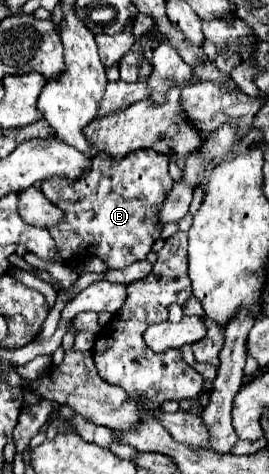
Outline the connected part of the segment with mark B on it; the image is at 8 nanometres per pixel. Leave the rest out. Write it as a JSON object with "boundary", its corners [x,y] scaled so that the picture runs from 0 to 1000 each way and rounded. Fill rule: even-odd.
{"boundary":[[[506,316],[483,321],[446,342],[424,342],[401,329],[364,329],[342,338],[335,359],[290,376],[290,380],[245,380],[245,376],[186,376],[156,388],[156,405],[186,426],[201,426],[245,460],[216,468],[216,477],[186,477],[178,489],[201,502],[201,519],[216,527],[216,553],[253,549],[305,549],[327,540],[372,544],[401,565],[454,565],[483,553],[535,549],[550,532],[565,527],[572,511],[595,502],[602,473],[595,473],[595,439],[639,401],[639,376],[625,367],[625,342],[610,325],[587,325],[580,316]]]}

